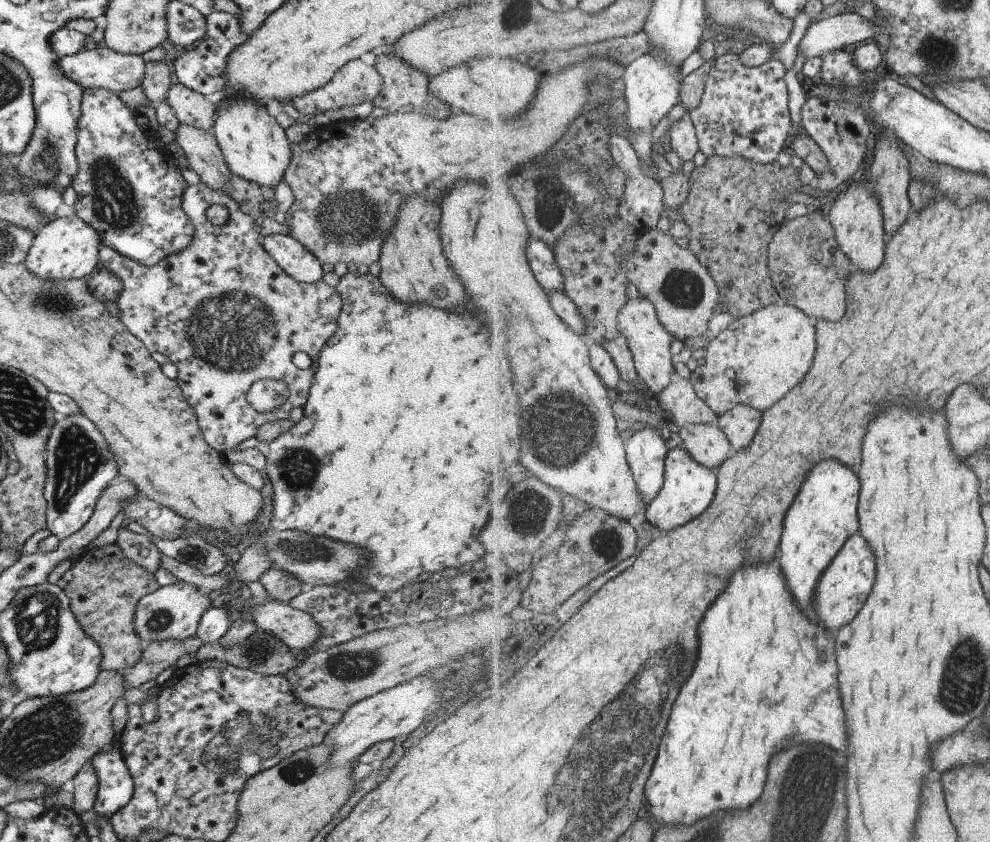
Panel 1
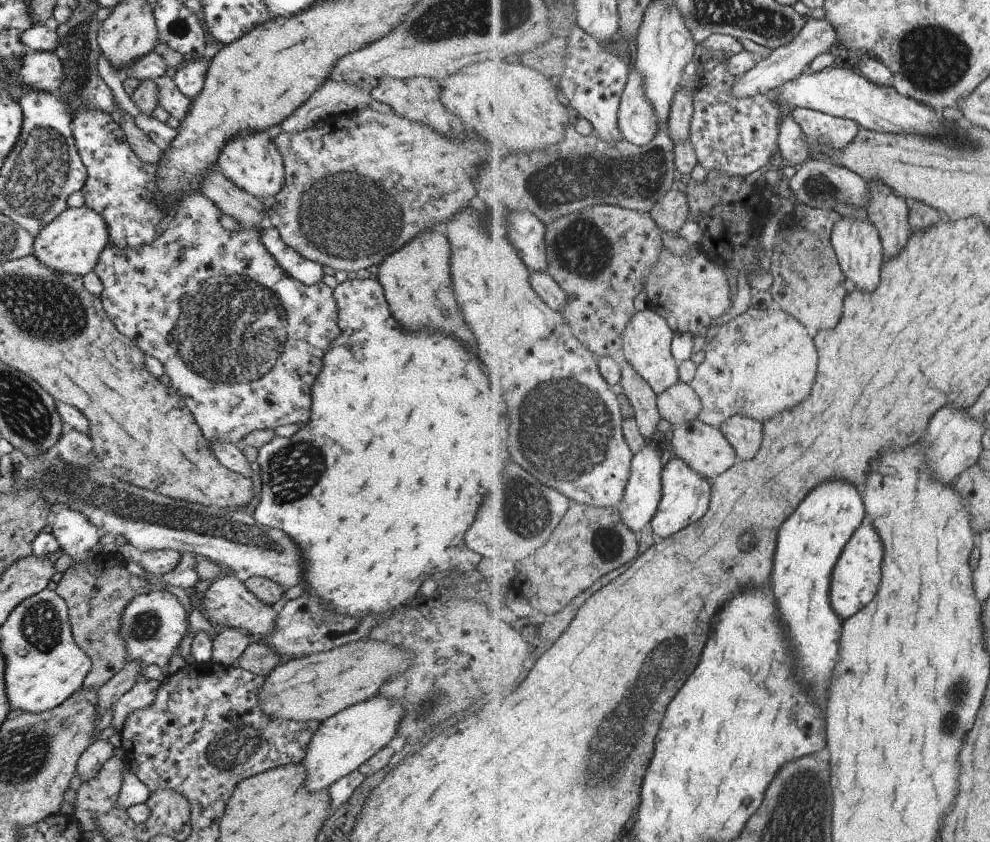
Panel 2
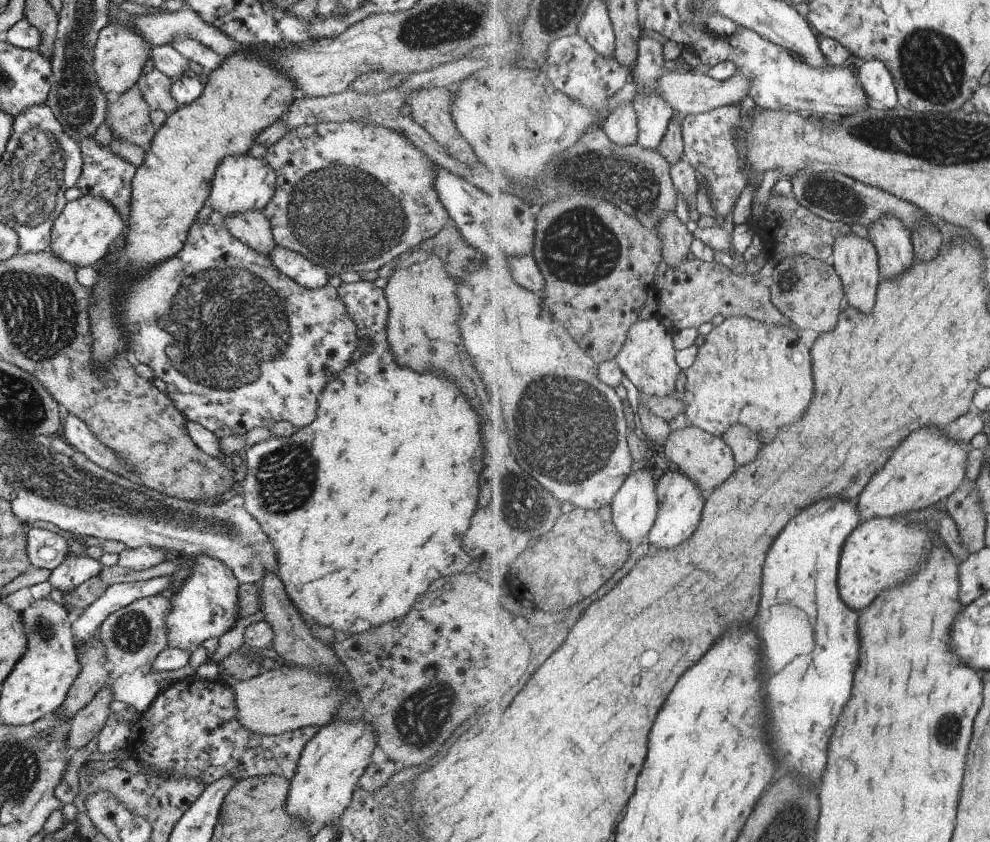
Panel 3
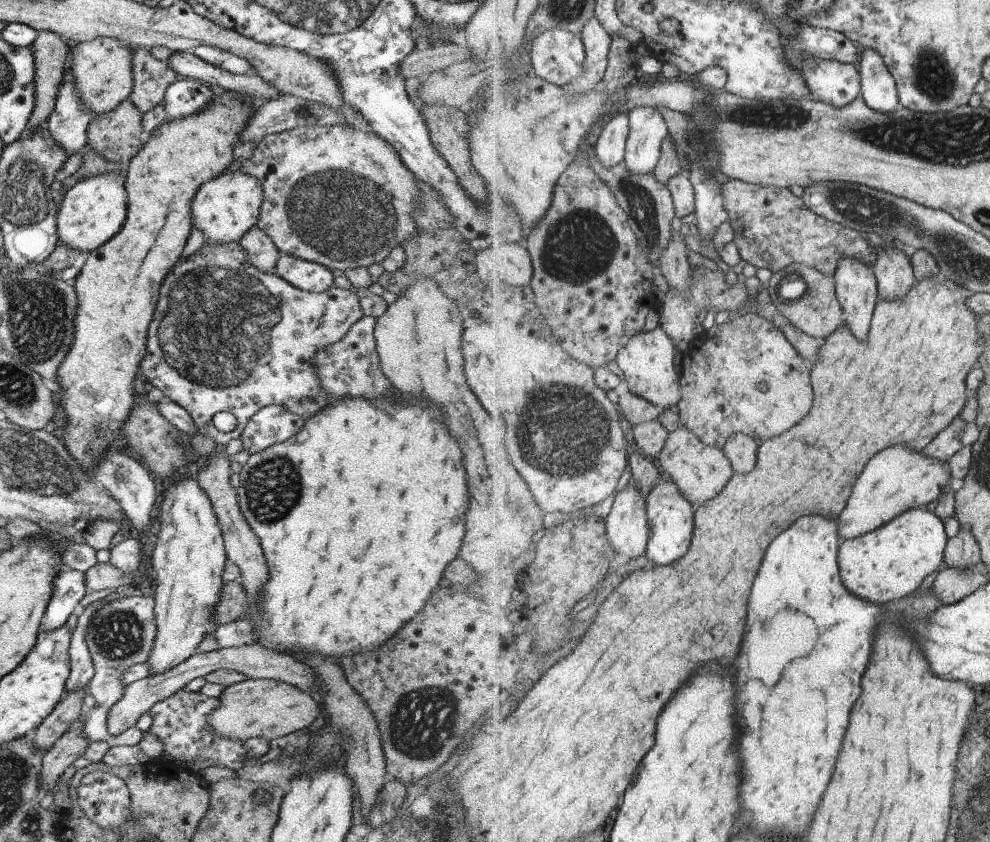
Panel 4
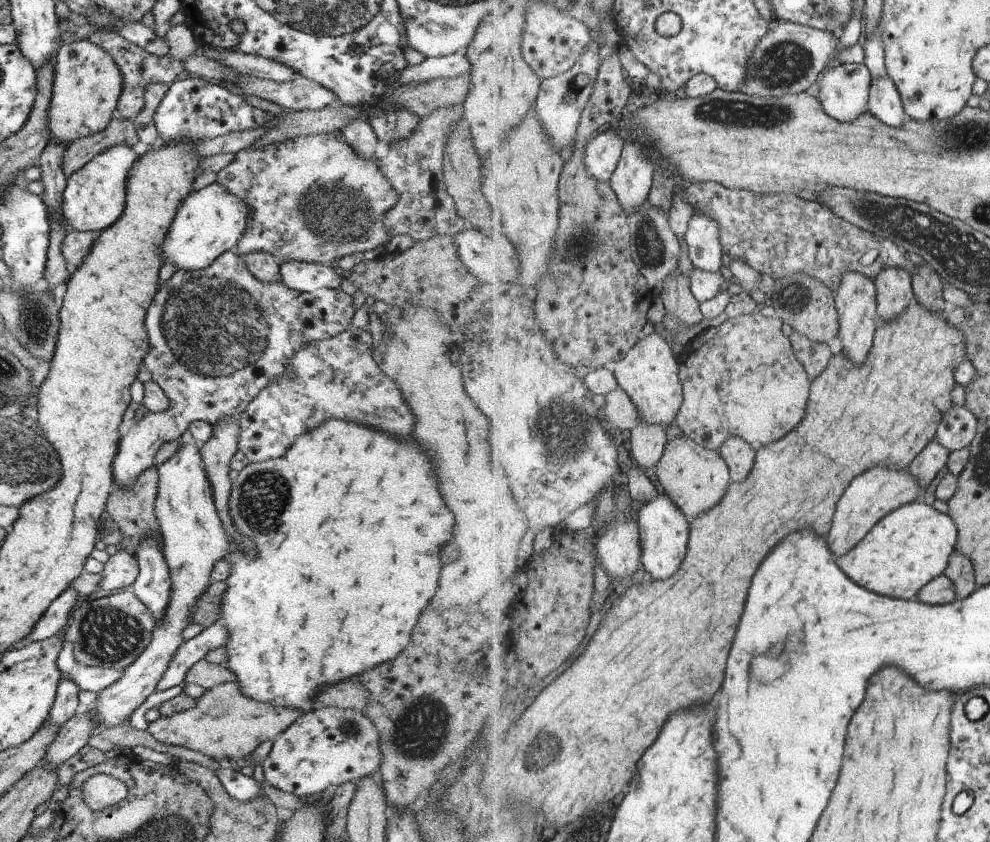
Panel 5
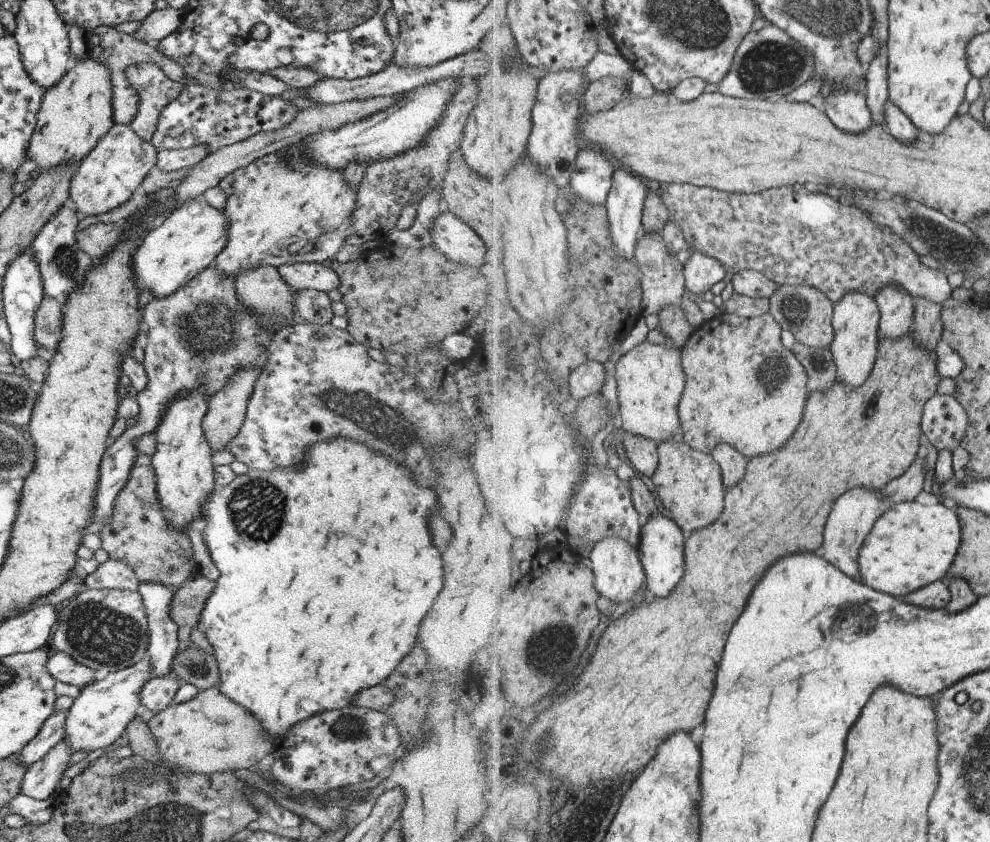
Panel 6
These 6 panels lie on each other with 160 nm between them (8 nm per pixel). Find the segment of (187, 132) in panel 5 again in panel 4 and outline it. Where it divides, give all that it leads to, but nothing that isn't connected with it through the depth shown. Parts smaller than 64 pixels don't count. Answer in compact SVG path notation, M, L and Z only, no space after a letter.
M195 79L176 80L164 92L161 102L166 120L185 118L202 109L213 94L206 83Z

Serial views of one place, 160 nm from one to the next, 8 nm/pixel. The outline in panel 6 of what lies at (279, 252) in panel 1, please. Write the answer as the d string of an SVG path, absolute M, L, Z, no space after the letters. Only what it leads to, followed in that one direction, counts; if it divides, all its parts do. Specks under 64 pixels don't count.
M283 263L276 269L293 293L307 289L329 292L340 283L333 264L329 263Z

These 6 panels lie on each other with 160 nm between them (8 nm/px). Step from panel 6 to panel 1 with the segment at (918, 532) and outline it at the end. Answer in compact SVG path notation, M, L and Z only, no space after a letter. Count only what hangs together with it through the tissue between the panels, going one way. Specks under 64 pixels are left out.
M859 532L846 542L834 561L819 577L812 608L820 622L835 630L836 633L861 612L873 590L873 584L875 584L875 556L869 548L869 542Z

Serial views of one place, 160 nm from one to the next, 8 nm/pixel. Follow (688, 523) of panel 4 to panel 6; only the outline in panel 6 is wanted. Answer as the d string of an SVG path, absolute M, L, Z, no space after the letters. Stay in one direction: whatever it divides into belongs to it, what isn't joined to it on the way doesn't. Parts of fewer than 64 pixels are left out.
M655 512L643 525L638 552L647 575L647 586L657 596L667 596L685 576L685 536L675 519Z

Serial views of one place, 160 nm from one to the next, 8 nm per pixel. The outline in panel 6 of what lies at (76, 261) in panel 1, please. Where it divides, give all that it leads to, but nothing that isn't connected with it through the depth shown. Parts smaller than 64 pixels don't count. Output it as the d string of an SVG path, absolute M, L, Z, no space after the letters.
M113 124L74 169L67 192L69 200L75 204L75 212L83 218L85 216L95 216L101 214L101 212L113 210L119 204L123 204L125 200L129 200L131 193L139 190L140 182L147 176L147 172L153 166L156 154L154 146L150 142L141 140L129 127Z

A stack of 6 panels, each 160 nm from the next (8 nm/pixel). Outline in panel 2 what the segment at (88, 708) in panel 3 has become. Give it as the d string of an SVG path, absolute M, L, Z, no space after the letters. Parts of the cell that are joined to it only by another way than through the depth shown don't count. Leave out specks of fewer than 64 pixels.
M127 660L123 669L97 690L98 702L96 703L96 711L99 717L134 686L139 674L140 665L136 661Z

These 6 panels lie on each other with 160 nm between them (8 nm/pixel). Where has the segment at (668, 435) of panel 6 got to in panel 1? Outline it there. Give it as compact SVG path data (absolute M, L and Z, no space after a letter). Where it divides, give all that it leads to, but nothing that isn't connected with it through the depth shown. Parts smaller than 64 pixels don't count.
M640 295L629 299L618 314L618 327L632 350L639 378L648 386L651 395L659 396L680 375L681 368L673 365L671 347L675 338L659 320L654 302Z

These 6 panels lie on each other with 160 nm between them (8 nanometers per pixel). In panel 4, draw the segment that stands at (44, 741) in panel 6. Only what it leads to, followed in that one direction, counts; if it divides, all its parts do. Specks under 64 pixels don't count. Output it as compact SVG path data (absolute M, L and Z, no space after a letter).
M104 599L93 601L77 612L76 626L70 632L70 645L68 648L70 673L64 686L65 692L75 690L83 685L87 686L94 673L84 636L92 615L105 603Z

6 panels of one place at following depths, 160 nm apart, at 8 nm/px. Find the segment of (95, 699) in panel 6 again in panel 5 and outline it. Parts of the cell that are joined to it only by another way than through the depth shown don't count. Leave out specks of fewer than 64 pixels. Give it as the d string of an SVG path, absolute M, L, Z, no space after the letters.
M181 441L179 450L163 464L156 466L158 483L154 517L162 541L160 550L168 568L170 597L143 652L124 668L119 680L104 688L88 706L87 711L94 712L96 728L107 729L126 724L131 712L156 690L156 684L183 642L181 630L193 623L190 622L190 615L198 598L211 583L212 567L219 559L225 558L230 550L226 532L213 504L211 487L203 472L198 450L196 444Z

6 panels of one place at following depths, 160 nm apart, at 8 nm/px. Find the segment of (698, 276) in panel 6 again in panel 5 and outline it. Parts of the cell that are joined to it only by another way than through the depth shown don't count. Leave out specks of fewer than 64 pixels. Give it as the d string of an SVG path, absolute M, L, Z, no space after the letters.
M694 213L684 240L693 269L717 272L723 266L720 224L707 213Z

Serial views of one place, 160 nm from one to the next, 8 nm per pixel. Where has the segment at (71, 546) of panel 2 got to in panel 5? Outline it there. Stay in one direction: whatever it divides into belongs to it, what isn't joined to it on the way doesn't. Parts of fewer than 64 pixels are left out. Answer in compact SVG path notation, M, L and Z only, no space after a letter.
M67 587L55 600L51 601L32 631L20 641L20 645L40 641L57 634L63 626L68 624L71 610L81 598L73 587Z

